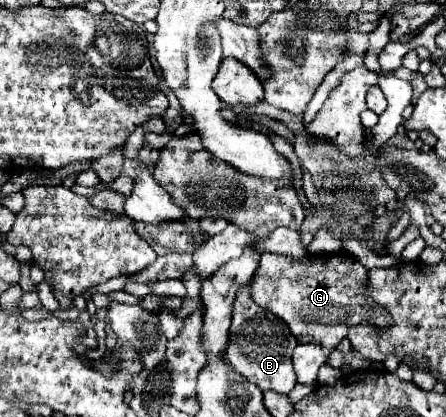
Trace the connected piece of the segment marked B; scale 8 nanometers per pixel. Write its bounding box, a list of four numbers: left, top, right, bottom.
[225,284,297,394]

